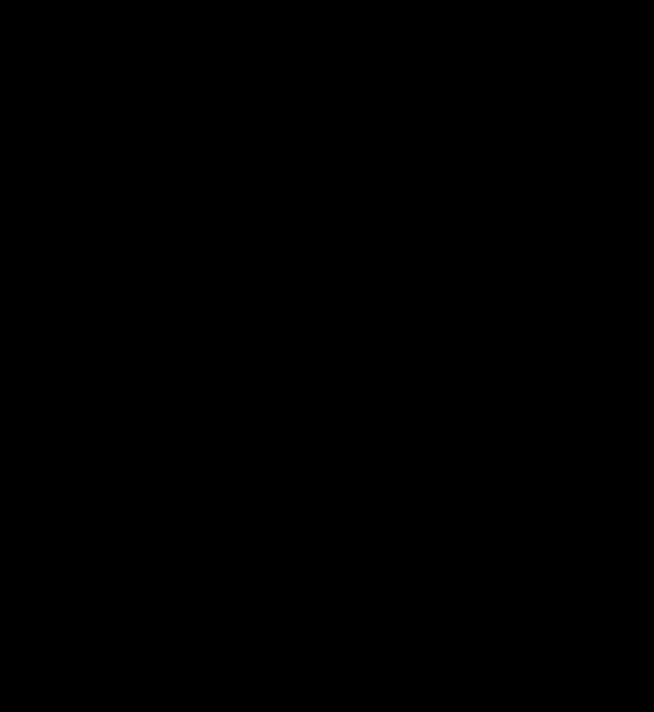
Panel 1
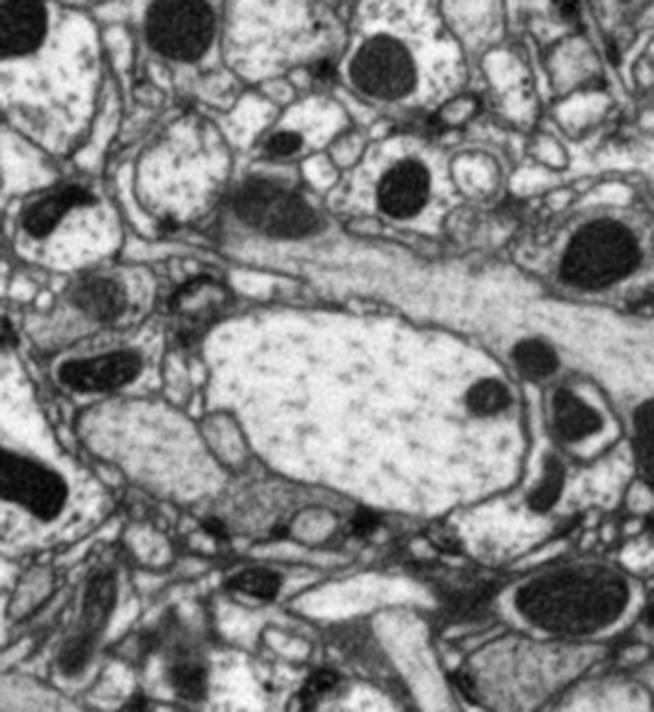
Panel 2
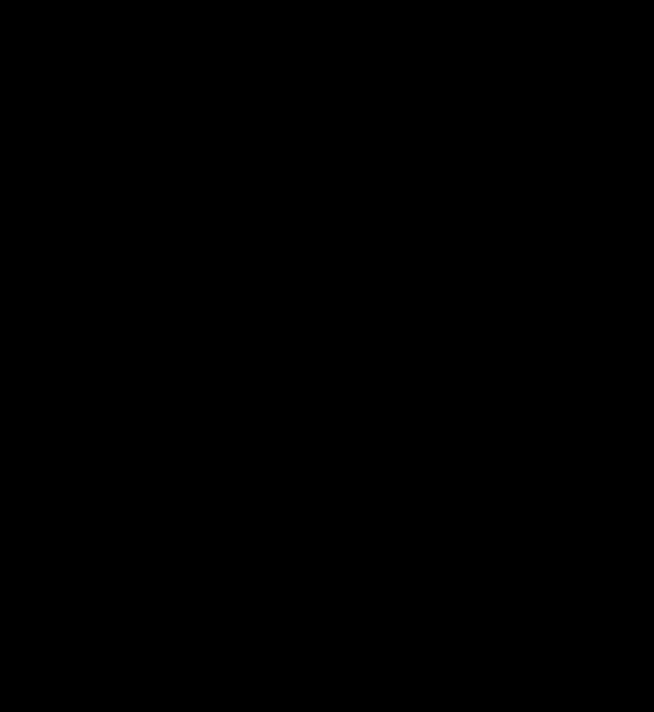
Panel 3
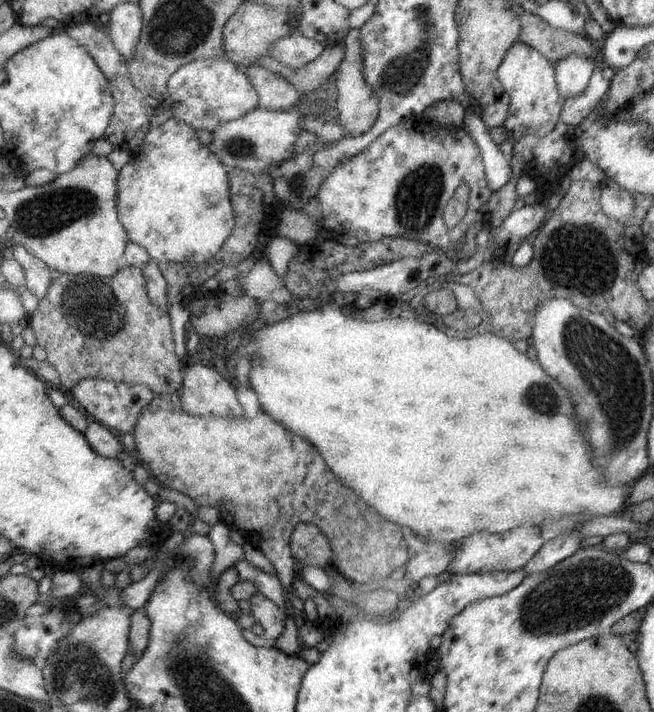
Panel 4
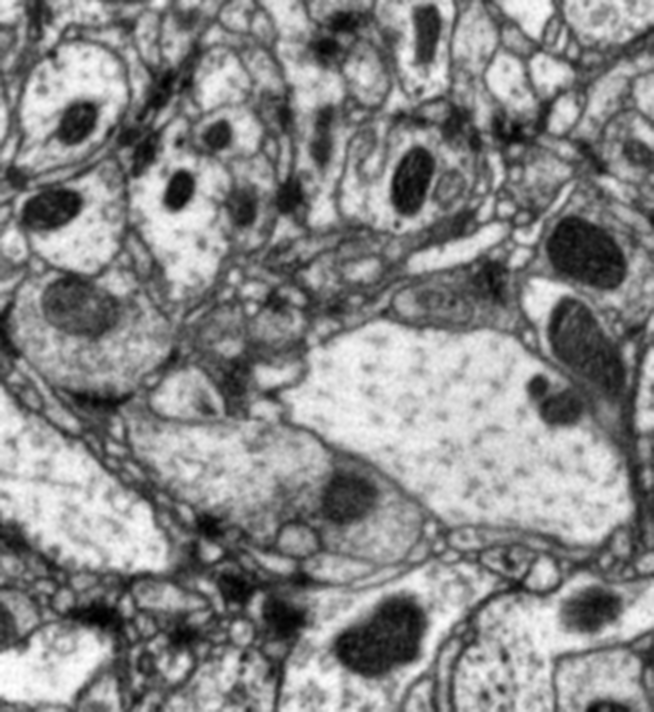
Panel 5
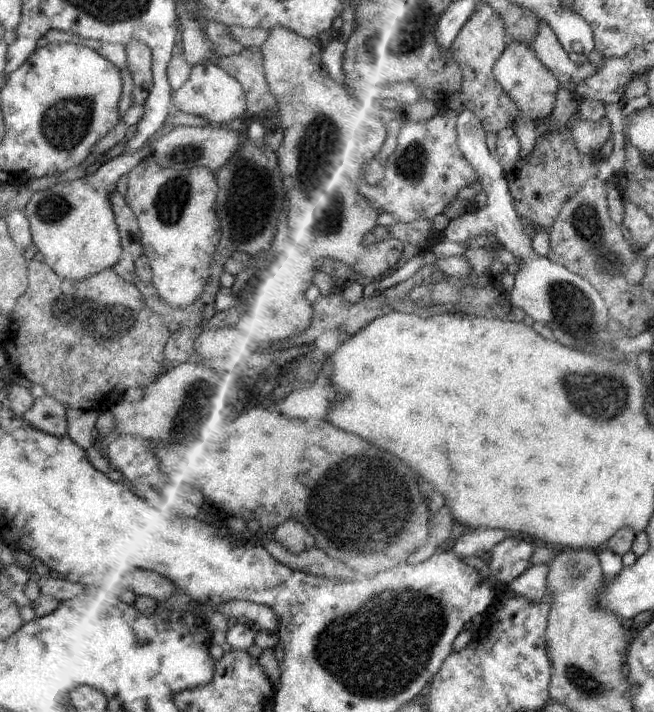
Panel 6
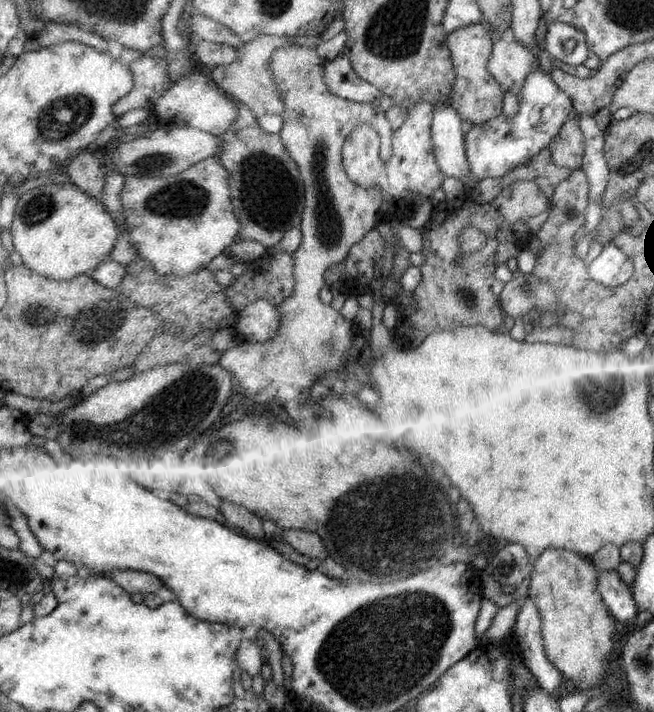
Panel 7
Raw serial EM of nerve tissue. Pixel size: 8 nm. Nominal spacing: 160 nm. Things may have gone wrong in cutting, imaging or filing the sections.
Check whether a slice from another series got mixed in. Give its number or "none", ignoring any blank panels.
none

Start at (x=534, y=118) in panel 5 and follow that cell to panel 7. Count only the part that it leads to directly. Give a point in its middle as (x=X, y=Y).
(x=511, y=63)

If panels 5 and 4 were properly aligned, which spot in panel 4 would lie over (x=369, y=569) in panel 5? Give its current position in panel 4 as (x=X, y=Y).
(x=365, y=593)

